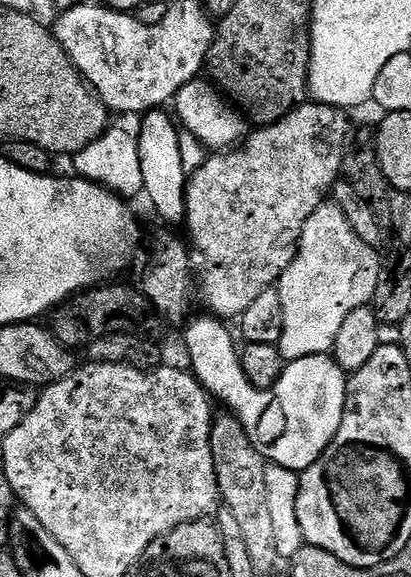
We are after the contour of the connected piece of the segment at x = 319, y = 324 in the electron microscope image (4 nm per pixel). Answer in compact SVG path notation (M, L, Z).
M323 204L319 210L312 212L308 224L304 224L294 263L283 272L276 283L280 304L284 304L284 332L277 347L287 362L317 354L330 354L336 344L336 336L339 335L348 315L356 308L373 303L377 282L384 271L384 266L378 263L378 254L374 248L355 234L337 204Z

